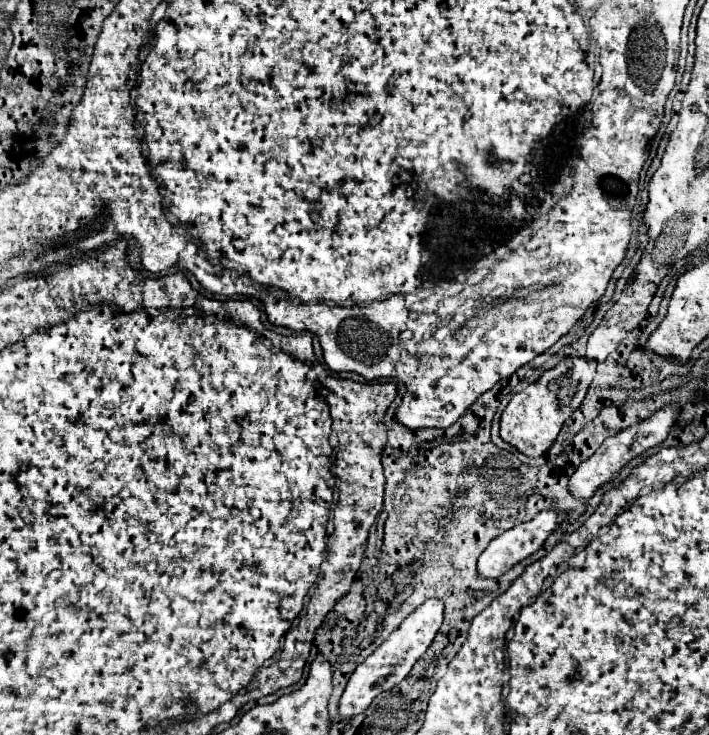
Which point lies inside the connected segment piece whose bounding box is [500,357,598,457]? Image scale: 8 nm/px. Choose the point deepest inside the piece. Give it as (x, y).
(533, 419)

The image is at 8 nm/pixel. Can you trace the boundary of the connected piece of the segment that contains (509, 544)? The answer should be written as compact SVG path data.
M552 507L552 509L544 509L540 511L534 519L526 521L526 523L520 523L520 525L514 525L512 529L508 529L506 533L502 533L500 537L492 539L490 545L486 547L486 551L480 555L478 559L478 573L482 577L488 577L488 579L496 579L500 577L502 573L506 573L512 565L516 565L518 561L526 559L528 555L532 555L534 551L538 551L542 547L542 543L546 541L546 537L556 529L558 525L558 511Z

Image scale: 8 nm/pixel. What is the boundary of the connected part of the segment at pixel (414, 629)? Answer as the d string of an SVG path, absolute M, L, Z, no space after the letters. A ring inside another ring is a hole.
M438 597L426 599L416 611L412 611L402 621L402 625L396 631L390 633L390 637L380 647L376 647L376 651L364 663L360 663L354 669L354 673L344 689L344 695L340 699L342 717L354 717L354 715L362 713L376 695L392 689L410 673L412 665L426 653L426 649L434 641L434 635L438 633L438 629L442 625L442 611L444 611L444 603Z

